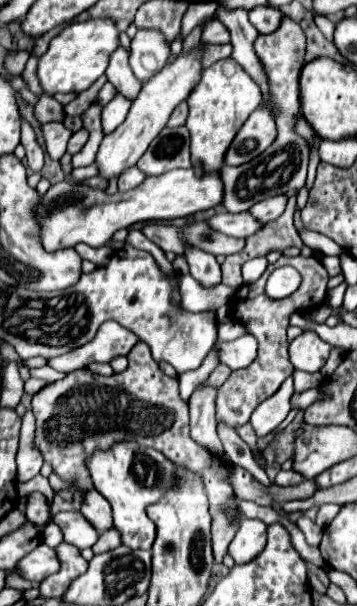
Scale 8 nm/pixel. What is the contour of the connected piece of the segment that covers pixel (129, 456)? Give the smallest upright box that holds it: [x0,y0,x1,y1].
[85,441,173,549]

